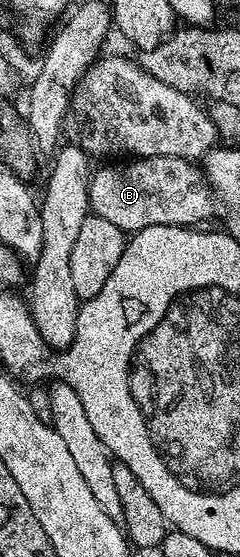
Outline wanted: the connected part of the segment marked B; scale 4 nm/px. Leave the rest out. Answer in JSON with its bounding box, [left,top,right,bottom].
[88,157,214,233]

